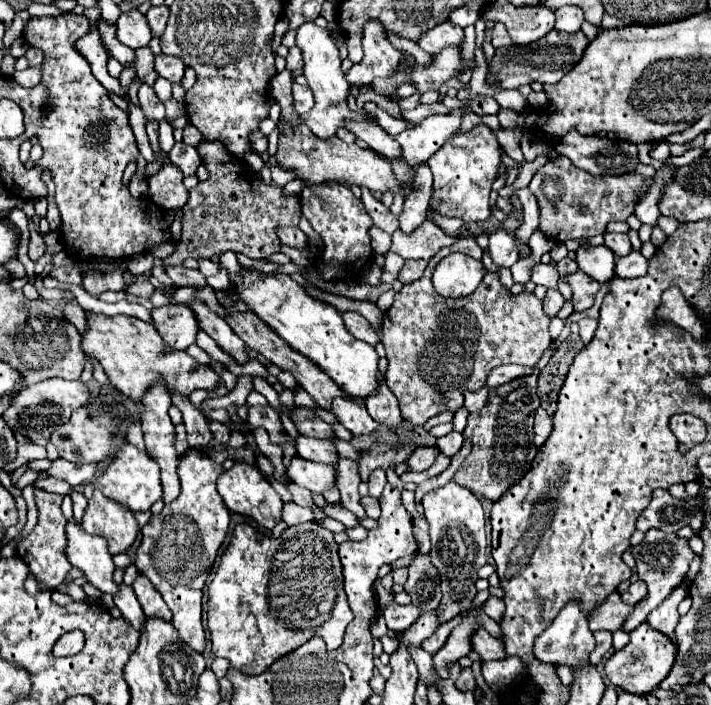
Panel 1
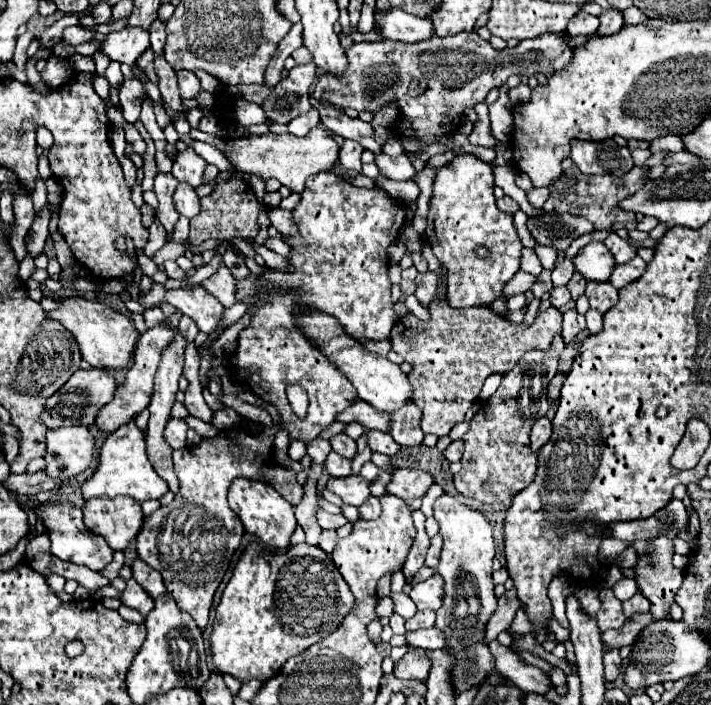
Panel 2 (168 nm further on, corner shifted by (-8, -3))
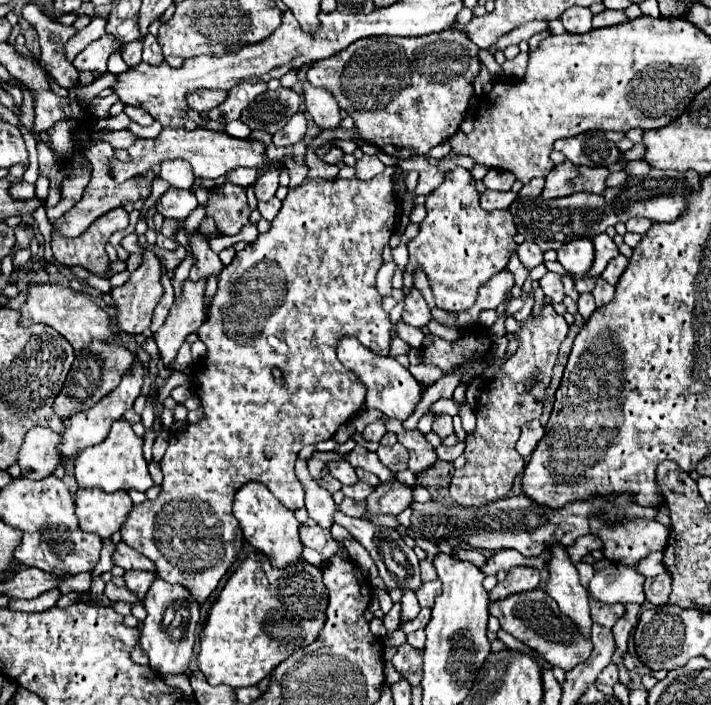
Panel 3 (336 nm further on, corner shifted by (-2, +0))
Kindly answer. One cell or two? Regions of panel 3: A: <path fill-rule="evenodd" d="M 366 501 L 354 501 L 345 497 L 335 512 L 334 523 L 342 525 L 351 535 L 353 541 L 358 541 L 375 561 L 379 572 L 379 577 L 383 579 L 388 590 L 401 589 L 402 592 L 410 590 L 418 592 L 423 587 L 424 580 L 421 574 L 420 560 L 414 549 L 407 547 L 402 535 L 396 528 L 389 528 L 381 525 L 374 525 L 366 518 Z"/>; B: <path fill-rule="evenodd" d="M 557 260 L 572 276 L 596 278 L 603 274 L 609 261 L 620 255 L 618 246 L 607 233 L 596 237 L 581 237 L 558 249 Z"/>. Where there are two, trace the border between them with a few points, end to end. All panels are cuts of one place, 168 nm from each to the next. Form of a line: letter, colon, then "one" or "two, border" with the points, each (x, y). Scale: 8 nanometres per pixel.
A: two, border (338, 510), (348, 516), (365, 518)
B: two, border (592, 238), (591, 245), (594, 254), (586, 275)

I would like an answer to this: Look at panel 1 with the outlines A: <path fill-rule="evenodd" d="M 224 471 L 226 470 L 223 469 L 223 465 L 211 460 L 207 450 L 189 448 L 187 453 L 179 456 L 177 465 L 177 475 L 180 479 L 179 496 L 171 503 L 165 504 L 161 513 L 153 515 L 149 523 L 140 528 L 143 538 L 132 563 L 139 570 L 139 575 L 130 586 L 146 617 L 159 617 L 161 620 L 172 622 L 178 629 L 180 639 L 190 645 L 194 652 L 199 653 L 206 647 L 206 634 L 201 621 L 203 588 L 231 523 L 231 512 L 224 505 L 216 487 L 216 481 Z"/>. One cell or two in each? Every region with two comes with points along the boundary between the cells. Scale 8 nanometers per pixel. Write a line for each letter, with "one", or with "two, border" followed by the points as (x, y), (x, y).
A: two, border (139, 573), (144, 574), (159, 593), (171, 613), (172, 621)

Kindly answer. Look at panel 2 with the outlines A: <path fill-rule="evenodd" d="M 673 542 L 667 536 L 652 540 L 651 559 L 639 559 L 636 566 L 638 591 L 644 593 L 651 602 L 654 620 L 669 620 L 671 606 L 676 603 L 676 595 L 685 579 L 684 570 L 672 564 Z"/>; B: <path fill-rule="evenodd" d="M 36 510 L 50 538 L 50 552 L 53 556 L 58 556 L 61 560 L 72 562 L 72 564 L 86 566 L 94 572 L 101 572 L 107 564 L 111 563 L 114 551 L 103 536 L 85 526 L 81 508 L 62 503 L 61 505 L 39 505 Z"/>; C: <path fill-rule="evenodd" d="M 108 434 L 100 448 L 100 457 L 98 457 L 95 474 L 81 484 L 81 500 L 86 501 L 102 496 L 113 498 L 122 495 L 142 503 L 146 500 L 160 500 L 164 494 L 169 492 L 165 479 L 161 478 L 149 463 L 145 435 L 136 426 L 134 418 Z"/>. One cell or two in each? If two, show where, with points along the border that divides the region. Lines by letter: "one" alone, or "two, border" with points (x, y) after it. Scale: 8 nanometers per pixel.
A: one
B: one
C: one

